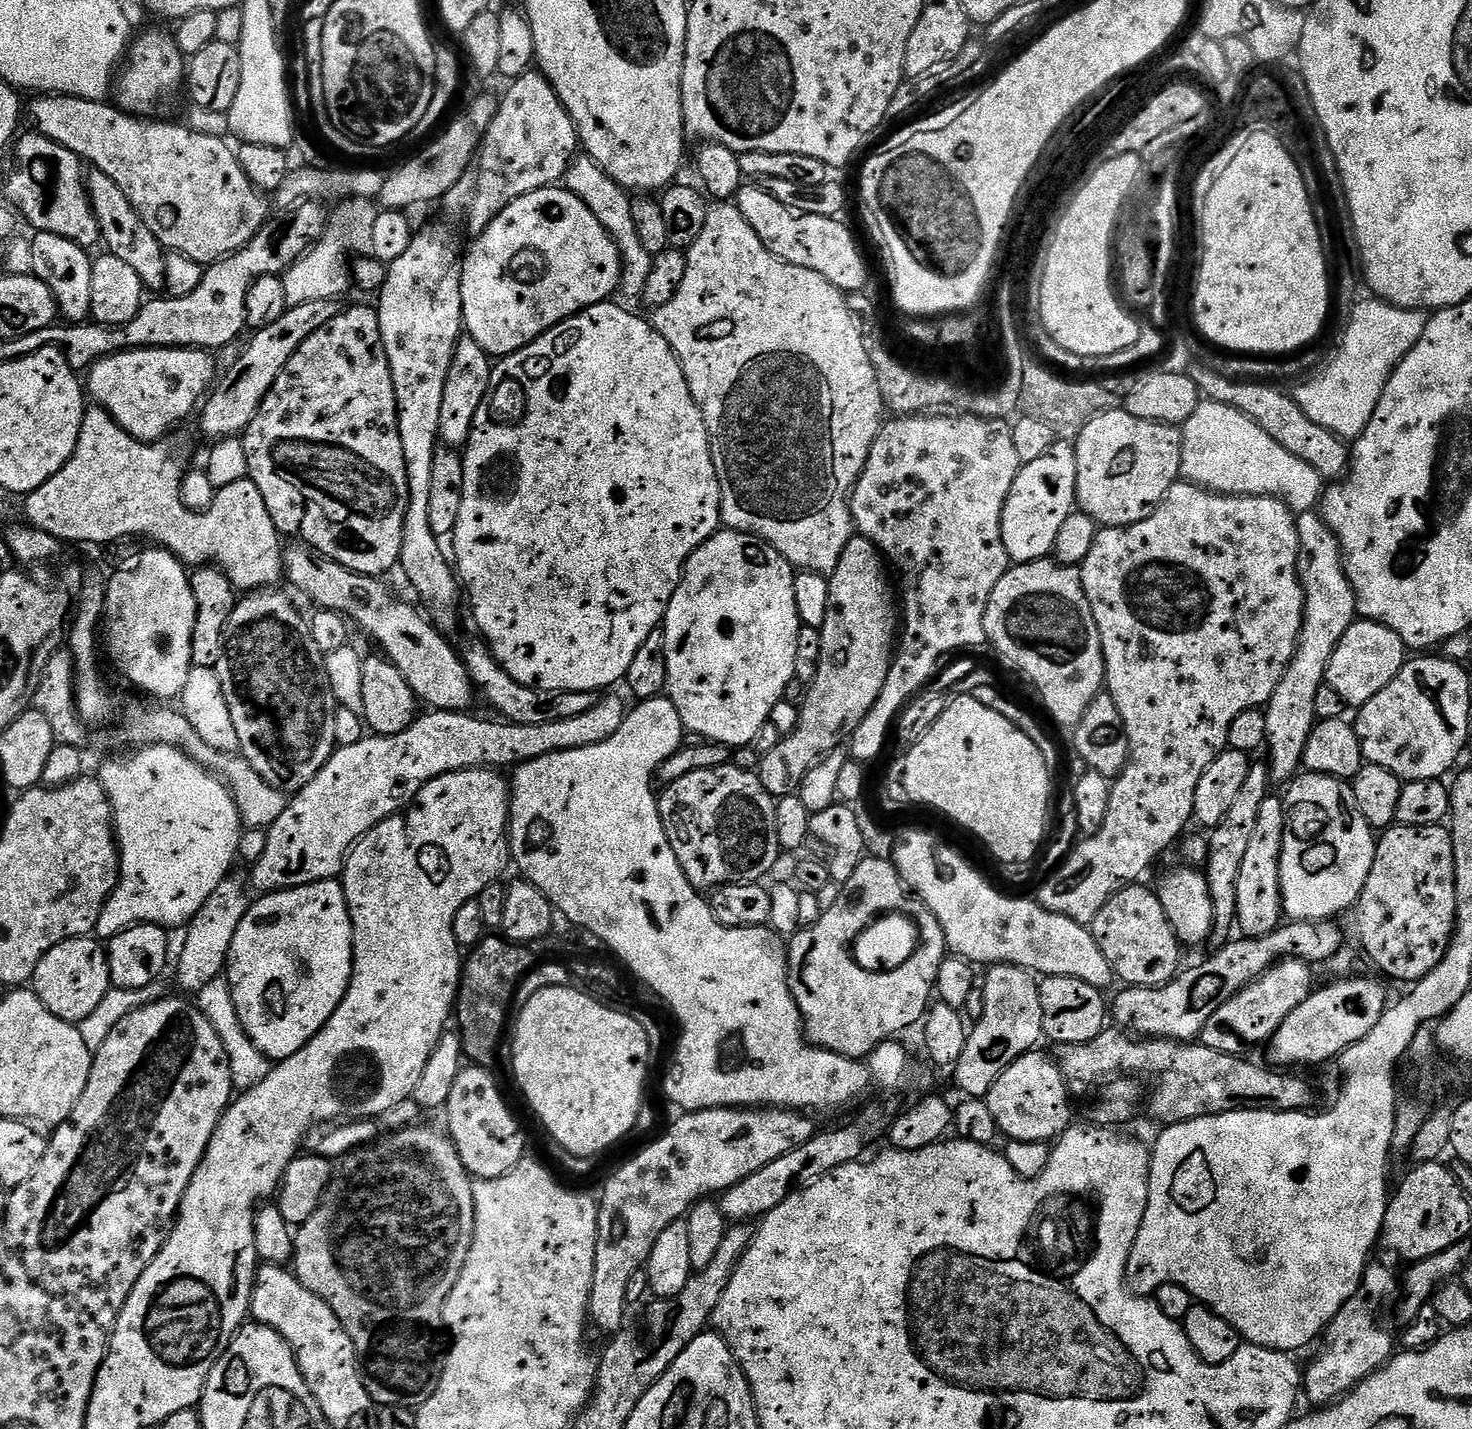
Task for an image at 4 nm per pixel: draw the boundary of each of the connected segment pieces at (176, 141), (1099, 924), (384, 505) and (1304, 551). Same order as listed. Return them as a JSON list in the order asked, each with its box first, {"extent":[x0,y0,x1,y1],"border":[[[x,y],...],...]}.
[{"extent":[26,94,270,266],"border":[[[40,94],[35,99],[36,101],[29,108],[27,105],[26,108],[27,115],[29,112],[36,119],[35,131],[62,146],[66,146],[66,150],[70,150],[75,156],[79,156],[81,160],[91,165],[95,171],[106,174],[106,178],[110,178],[114,182],[114,186],[118,186],[118,190],[122,190],[122,194],[126,194],[126,198],[130,198],[130,206],[134,206],[134,210],[138,210],[142,222],[146,222],[146,226],[150,226],[150,230],[154,230],[154,238],[158,238],[158,242],[169,253],[180,252],[186,258],[197,260],[197,262],[205,266],[214,264],[217,260],[222,260],[226,256],[233,256],[239,248],[246,246],[246,242],[250,242],[250,238],[254,238],[254,234],[258,234],[258,230],[263,224],[268,223],[270,219],[269,197],[253,186],[250,178],[246,178],[246,174],[236,157],[233,145],[228,145],[229,141],[227,139],[195,132],[191,126],[185,126],[183,123],[181,123],[182,125],[163,124],[162,121],[156,120],[160,118],[129,116],[127,112],[120,111],[119,107],[103,100],[83,100],[82,98],[59,94]]]},{"extent":[1090,882,1182,988],"border":[[[1137,882],[1114,894],[1098,910],[1090,931],[1094,942],[1098,942],[1098,950],[1106,954],[1117,981],[1125,980],[1123,983],[1133,988],[1163,988],[1181,971],[1182,945],[1166,918],[1166,910],[1162,910],[1159,895],[1142,885]]]},{"extent":[242,307,408,577],"border":[[[345,307],[322,330],[314,330],[298,350],[286,362],[282,374],[270,386],[270,394],[262,402],[254,422],[242,433],[244,449],[246,450],[247,479],[258,486],[258,494],[262,494],[262,502],[266,502],[266,510],[270,510],[270,518],[274,522],[277,532],[284,538],[295,538],[308,544],[319,555],[338,562],[343,568],[357,572],[363,576],[383,577],[383,572],[394,569],[400,562],[402,550],[402,536],[404,534],[404,519],[408,509],[408,475],[406,474],[406,457],[402,455],[402,438],[398,438],[398,414],[396,413],[396,399],[394,398],[394,382],[390,374],[390,366],[386,358],[386,350],[382,346],[382,334],[378,326],[378,314],[375,307],[348,308]]]},{"extent":[1263,510,1358,786],"border":[[[1316,510],[1299,513],[1296,516],[1296,529],[1298,530],[1298,578],[1304,591],[1304,625],[1300,631],[1296,657],[1290,662],[1286,674],[1282,674],[1282,682],[1278,682],[1278,690],[1274,690],[1270,702],[1263,709],[1266,718],[1268,774],[1273,785],[1281,784],[1281,786],[1295,780],[1301,771],[1306,742],[1318,723],[1314,710],[1318,690],[1327,681],[1330,658],[1334,654],[1338,642],[1342,642],[1342,634],[1346,634],[1346,630],[1358,616],[1356,595],[1352,584],[1348,581],[1348,575],[1344,569],[1344,556],[1340,552],[1340,543],[1334,530],[1330,530],[1330,526],[1323,519],[1321,513]]]}]

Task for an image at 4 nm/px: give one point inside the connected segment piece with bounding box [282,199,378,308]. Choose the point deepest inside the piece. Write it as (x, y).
(324, 272)

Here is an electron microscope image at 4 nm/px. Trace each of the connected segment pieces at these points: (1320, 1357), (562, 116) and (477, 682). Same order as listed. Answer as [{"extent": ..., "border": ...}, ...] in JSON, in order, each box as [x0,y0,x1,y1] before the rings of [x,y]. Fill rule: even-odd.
[{"extent":[1302,1263,1402,1406],"border":[[[1369,1263],[1364,1269],[1364,1277],[1358,1290],[1342,1306],[1340,1313],[1332,1319],[1323,1333],[1324,1345],[1312,1360],[1302,1376],[1302,1392],[1312,1406],[1335,1404],[1359,1386],[1370,1374],[1383,1368],[1394,1355],[1394,1336],[1388,1333],[1386,1325],[1380,1321],[1380,1308],[1392,1299],[1395,1301],[1402,1292],[1402,1280],[1388,1264]]]},{"extent":[442,70,578,238],"border":[[[533,70],[522,74],[507,87],[508,93],[504,97],[499,97],[494,118],[479,148],[476,149],[476,155],[472,157],[466,174],[462,174],[458,182],[454,182],[454,186],[444,195],[442,201],[443,207],[446,206],[450,211],[460,215],[465,230],[472,238],[482,235],[490,226],[490,222],[494,222],[494,218],[498,218],[498,214],[502,214],[502,210],[510,206],[510,202],[534,190],[559,185],[567,177],[568,167],[578,155],[576,123],[570,118],[568,109],[562,106],[554,86],[544,77],[543,72]]]},{"extent":[462,642,598,724],"border":[[[483,642],[472,644],[463,649],[462,659],[472,679],[472,687],[493,708],[497,717],[514,724],[541,724],[542,722],[558,722],[562,718],[575,718],[585,710],[594,710],[598,696],[594,692],[539,692],[533,688],[522,686],[500,668],[500,663],[492,656],[492,651]]]}]

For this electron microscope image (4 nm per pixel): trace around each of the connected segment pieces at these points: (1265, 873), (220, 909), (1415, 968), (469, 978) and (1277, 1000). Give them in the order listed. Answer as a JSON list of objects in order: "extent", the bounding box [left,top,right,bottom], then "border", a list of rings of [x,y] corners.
[{"extent":[1236,794,1284,937],"border":[[[1269,794],[1258,809],[1258,822],[1254,835],[1246,845],[1246,858],[1242,858],[1242,870],[1238,874],[1238,906],[1236,924],[1245,937],[1269,936],[1281,927],[1284,903],[1280,893],[1280,855],[1284,841],[1284,801],[1279,795]]]},{"extent":[178,872,250,994],"border":[[[238,872],[231,873],[226,879],[219,884],[214,894],[207,899],[206,906],[195,915],[195,918],[189,921],[186,931],[188,934],[184,938],[184,944],[178,958],[178,982],[182,989],[192,992],[188,994],[199,994],[206,988],[210,982],[216,980],[227,967],[230,942],[233,941],[234,933],[238,930],[238,925],[242,918],[248,912],[250,898],[246,896],[248,891],[247,879]]]},{"extent":[1354,824,1456,982],"border":[[[1396,824],[1393,827],[1385,828],[1379,833],[1376,841],[1376,853],[1374,854],[1374,866],[1370,866],[1370,878],[1366,878],[1366,886],[1362,890],[1359,900],[1354,905],[1356,912],[1356,932],[1360,935],[1360,944],[1364,947],[1364,952],[1389,976],[1392,980],[1408,980],[1415,982],[1426,978],[1446,954],[1452,932],[1456,929],[1456,906],[1454,904],[1454,842],[1451,831],[1444,824],[1434,826],[1402,826]]]},{"extent":[454,934,538,1073],"border":[[[488,934],[484,939],[467,953],[460,970],[460,988],[456,991],[454,1005],[454,1024],[458,1029],[460,1045],[465,1057],[475,1067],[485,1068],[486,1071],[499,1073],[500,1063],[506,1060],[506,1045],[510,1040],[510,1025],[514,1020],[514,1005],[516,991],[524,977],[536,967],[538,957],[532,953],[531,947],[515,943],[500,934]]]},{"extent":[1199,960,1314,1056],"border":[[[1282,960],[1266,974],[1262,974],[1250,986],[1243,988],[1226,1006],[1218,1006],[1214,1014],[1210,1014],[1210,1022],[1206,1022],[1204,1029],[1200,1031],[1199,1043],[1205,1044],[1210,1050],[1218,1050],[1222,1054],[1240,1056],[1247,1048],[1255,1044],[1267,1045],[1268,1041],[1290,1018],[1296,1007],[1302,1006],[1306,998],[1314,991],[1312,984],[1313,965],[1304,960]]]}]

